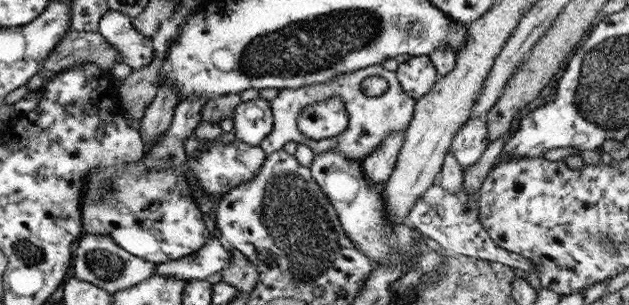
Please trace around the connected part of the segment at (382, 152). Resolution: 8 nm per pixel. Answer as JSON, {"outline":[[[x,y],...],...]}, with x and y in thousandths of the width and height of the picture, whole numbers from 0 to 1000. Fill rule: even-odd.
{"outline":[[[620,430],[604,472],[574,531],[579,577],[595,603],[612,600],[622,574],[631,505],[642,459],[642,430]]]}

